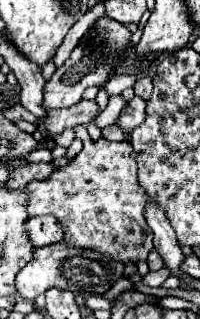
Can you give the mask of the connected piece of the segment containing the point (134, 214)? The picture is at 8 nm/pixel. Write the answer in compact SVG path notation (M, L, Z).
M84 139L84 149L64 169L56 169L48 181L34 181L32 185L26 185L26 193L30 197L28 215L54 215L66 229L64 241L68 245L96 249L122 263L146 261L148 253L154 249L152 231L144 221L144 205L148 195L138 183L136 161L132 157L130 143L112 143L106 139L94 143L92 139Z

